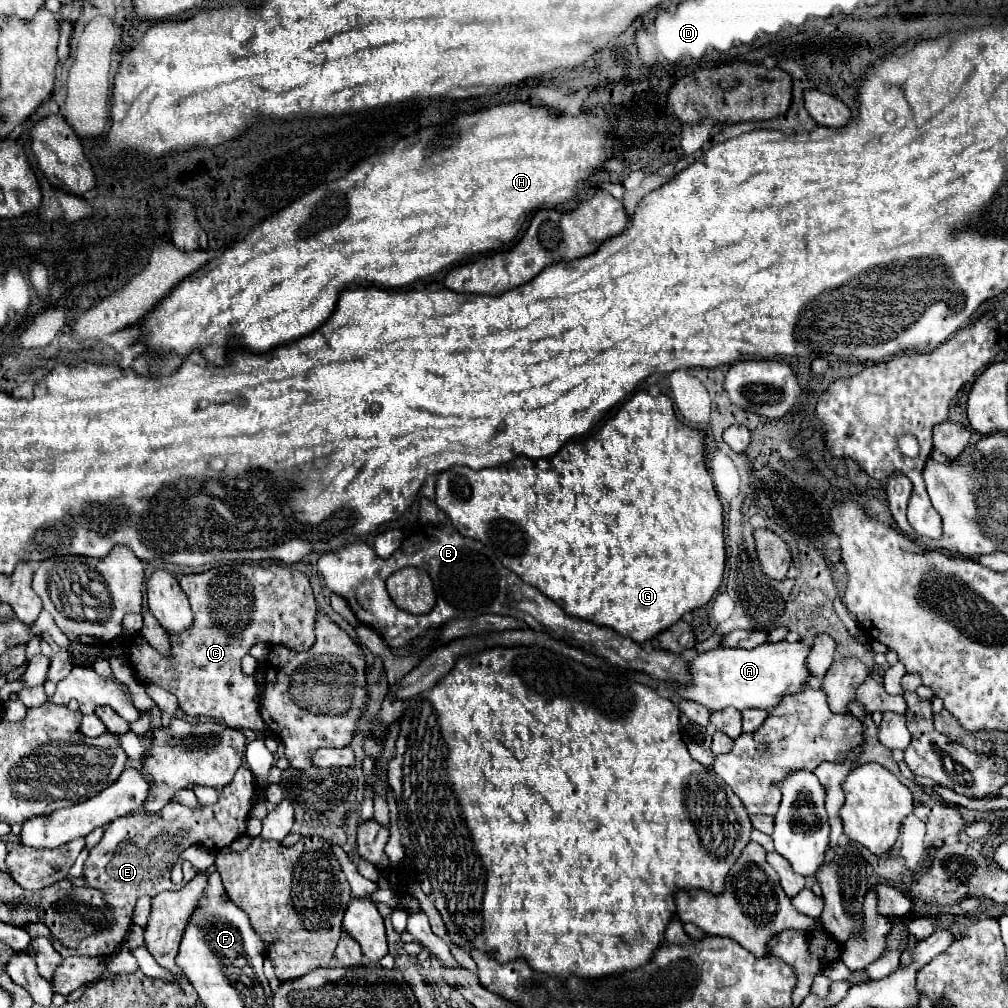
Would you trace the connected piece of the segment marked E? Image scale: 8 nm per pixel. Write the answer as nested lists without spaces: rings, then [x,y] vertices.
[[[238,768],[232,784],[218,790],[218,802],[214,806],[188,808],[176,800],[168,802],[160,812],[152,816],[144,816],[144,812],[136,810],[128,816],[120,816],[106,826],[102,840],[90,850],[90,856],[84,864],[86,886],[98,888],[104,892],[106,902],[114,908],[114,924],[108,932],[88,936],[80,942],[76,950],[64,948],[60,942],[52,940],[54,948],[66,956],[108,956],[120,948],[126,928],[132,924],[132,912],[136,900],[142,896],[156,896],[164,890],[178,890],[178,884],[172,882],[170,872],[174,864],[180,860],[180,852],[188,846],[204,846],[220,850],[228,846],[232,840],[246,834],[248,816],[252,810],[256,794],[256,780],[248,768]]]

